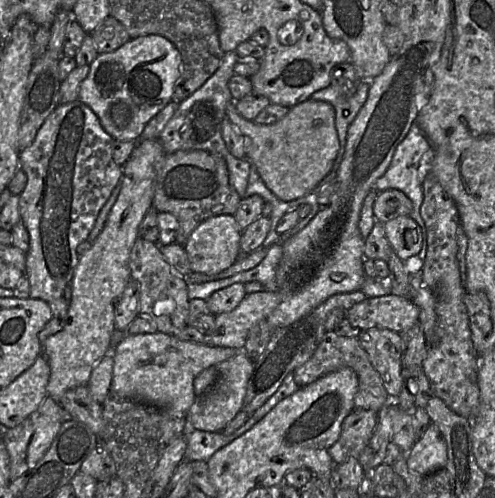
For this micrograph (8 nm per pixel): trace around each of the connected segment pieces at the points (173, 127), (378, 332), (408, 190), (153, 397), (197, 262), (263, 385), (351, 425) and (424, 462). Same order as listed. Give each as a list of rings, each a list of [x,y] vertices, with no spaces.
[[[236,51],[225,52],[222,61],[214,74],[189,97],[183,100],[172,118],[162,130],[159,140],[165,153],[174,153],[180,150],[204,150],[211,154],[217,154],[224,158],[227,164],[229,183],[244,199],[251,162],[234,157],[226,148],[221,135],[221,123],[226,117],[226,106],[228,102],[235,101],[228,88],[230,78],[235,74],[234,65],[240,57]]]
[[[371,328],[361,330],[357,339],[368,354],[372,366],[379,373],[389,397],[396,400],[404,382],[401,375],[400,334],[388,329]]]
[[[415,120],[405,138],[396,147],[391,163],[386,172],[375,182],[375,190],[377,192],[397,189],[402,191],[411,200],[413,209],[409,216],[419,225],[422,233],[422,248],[418,254],[420,266],[423,266],[424,264],[428,247],[427,231],[420,212],[423,203],[423,171],[427,167],[427,163],[431,157],[431,152],[431,144]]]
[[[159,331],[129,334],[115,347],[111,392],[120,398],[165,410],[170,415],[186,417],[196,400],[193,383],[197,375],[210,366],[227,361],[239,351],[244,350],[181,341]]]
[[[219,215],[201,222],[184,248],[193,272],[217,274],[240,257],[242,236],[234,215]]]
[[[361,291],[333,295],[295,323],[275,329],[264,353],[253,365],[242,410],[252,415],[279,389],[290,372],[293,373],[296,368],[306,363],[313,356],[326,333],[327,317],[334,309],[342,309],[347,312],[355,304],[363,302],[366,298],[366,295]]]
[[[353,409],[343,420],[341,433],[338,440],[328,449],[334,463],[341,464],[349,458],[357,458],[369,445],[370,439],[378,423],[378,413],[372,410]]]
[[[430,423],[408,453],[409,470],[421,476],[444,469],[447,463],[447,445],[436,424]]]

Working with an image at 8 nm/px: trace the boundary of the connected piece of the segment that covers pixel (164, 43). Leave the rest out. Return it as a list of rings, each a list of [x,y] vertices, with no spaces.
[[[165,37],[133,38],[113,52],[98,55],[81,83],[78,99],[97,115],[114,140],[138,142],[147,123],[171,101],[181,68],[180,52]]]

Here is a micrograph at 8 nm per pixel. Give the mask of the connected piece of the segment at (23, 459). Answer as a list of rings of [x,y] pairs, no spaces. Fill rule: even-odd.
[[[47,395],[35,412],[18,426],[7,429],[3,433],[10,459],[9,476],[11,482],[36,466],[51,446],[63,422],[70,418],[59,402]]]

